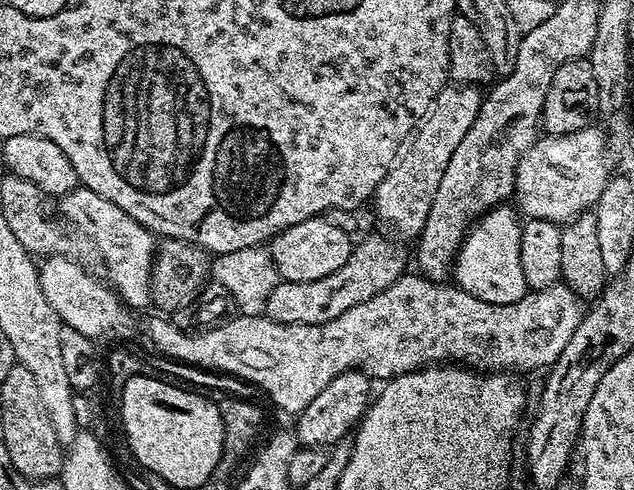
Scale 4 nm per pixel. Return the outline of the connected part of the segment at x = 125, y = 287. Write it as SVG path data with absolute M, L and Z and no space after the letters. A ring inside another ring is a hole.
M71 190L68 194L59 195L58 202L61 216L74 229L81 230L92 241L93 248L100 253L100 258L108 269L107 281L115 288L124 304L133 311L149 309L152 306L152 293L148 281L152 275L152 259L156 257L158 249L158 242L152 231L126 216L126 212L118 208L118 204L110 204L110 200L98 196L98 192L93 190Z

